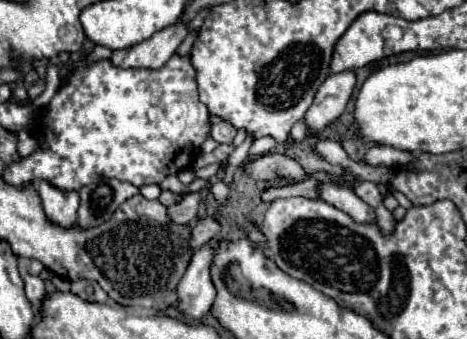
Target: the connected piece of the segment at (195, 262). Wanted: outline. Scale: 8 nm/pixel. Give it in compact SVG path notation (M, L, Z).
M214 236L208 240L190 260L190 266L178 284L178 310L182 310L188 318L202 318L206 312L210 312L216 288L210 278L210 266L214 262L214 256L220 246L220 236Z

